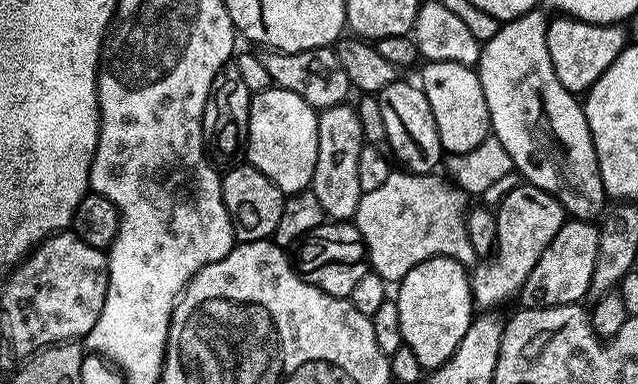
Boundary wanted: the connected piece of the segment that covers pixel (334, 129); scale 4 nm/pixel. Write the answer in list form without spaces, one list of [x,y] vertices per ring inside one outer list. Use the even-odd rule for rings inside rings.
[[[345,102],[333,108],[323,109],[318,115],[318,162],[314,166],[314,178],[310,191],[318,198],[325,217],[332,222],[348,222],[358,210],[360,187],[358,186],[358,154],[366,146],[362,122],[355,107]]]

